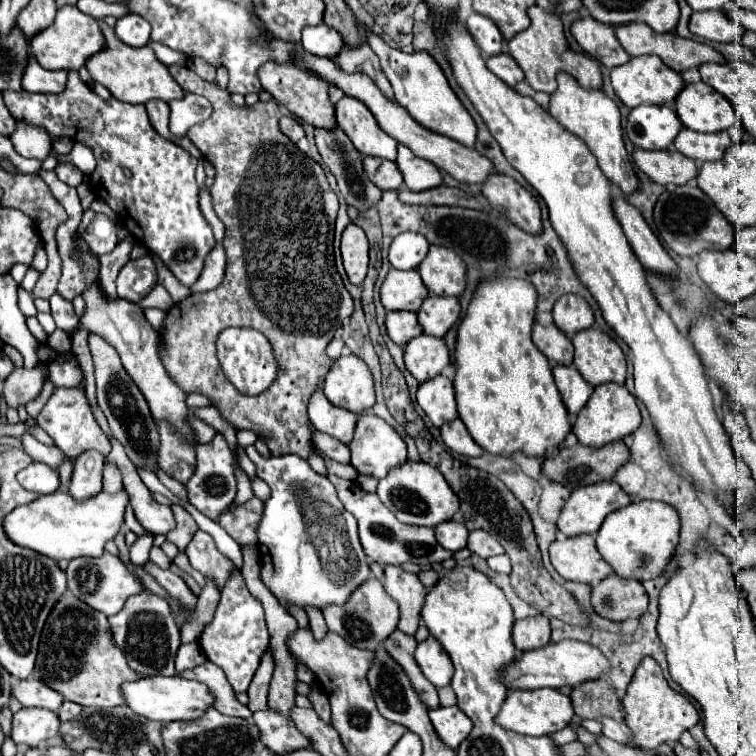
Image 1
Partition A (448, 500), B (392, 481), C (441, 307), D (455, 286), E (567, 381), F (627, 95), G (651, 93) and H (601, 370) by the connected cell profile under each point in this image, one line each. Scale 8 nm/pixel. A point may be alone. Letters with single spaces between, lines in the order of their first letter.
A B
C
D
E
F G
H

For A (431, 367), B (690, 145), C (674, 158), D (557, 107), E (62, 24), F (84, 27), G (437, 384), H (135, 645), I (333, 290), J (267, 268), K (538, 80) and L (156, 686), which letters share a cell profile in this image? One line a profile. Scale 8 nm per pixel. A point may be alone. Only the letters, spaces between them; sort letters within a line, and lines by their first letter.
A
B
C
D
E F
G
H
I J
K
L

